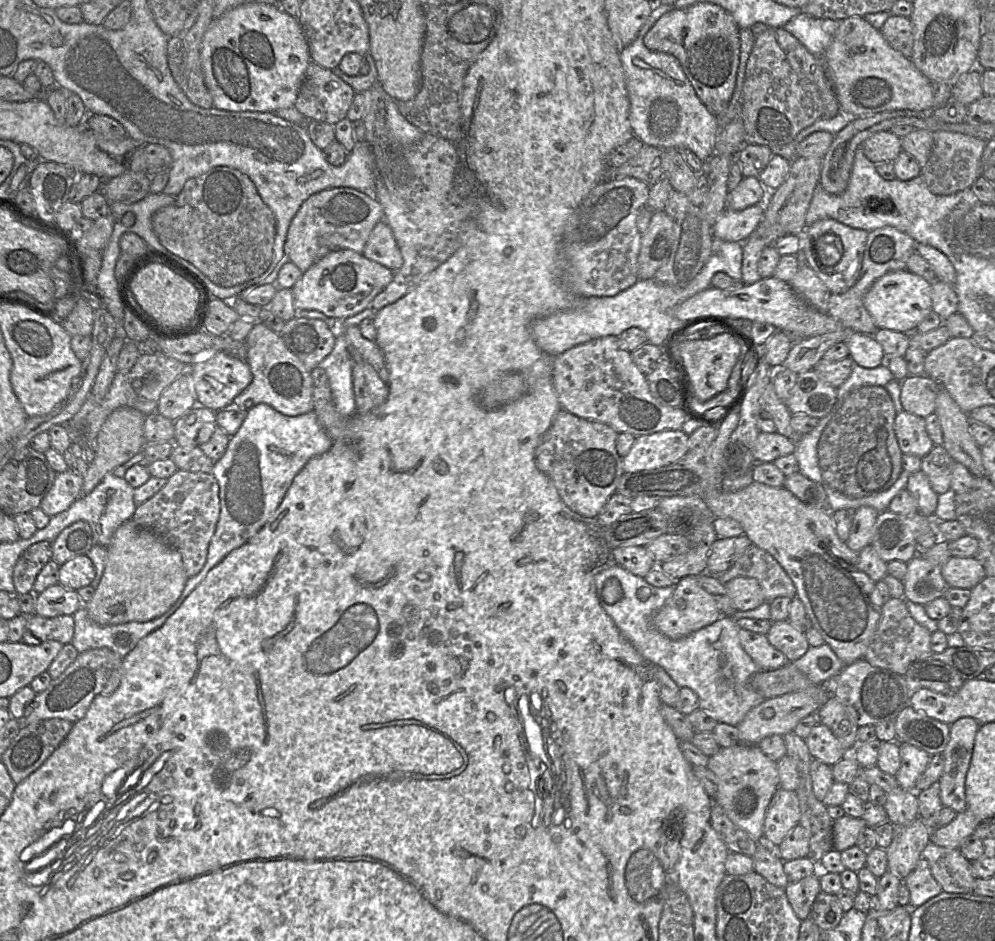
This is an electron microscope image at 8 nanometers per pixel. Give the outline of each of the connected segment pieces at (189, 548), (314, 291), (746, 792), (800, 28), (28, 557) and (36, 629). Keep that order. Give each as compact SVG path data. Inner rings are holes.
M177 469L155 495L136 507L131 520L175 548L181 554L185 573L190 578L198 574L206 562L219 514L219 485L215 477L210 473Z
M350 249L330 252L306 270L291 288L297 314L299 310L316 310L336 320L344 320L369 308L377 294L392 281L393 275L392 270L366 258L362 253Z
M738 744L720 748L709 757L707 768L717 778L717 792L713 804L718 805L727 817L744 830L755 842L763 837L765 812L776 790L779 774L775 761L767 757L757 745Z
M800 13L783 28L815 57L822 59L842 20L821 19Z
M51 541L33 544L20 555L13 571L13 582L17 596L33 593L37 575L51 558Z
M34 613L26 616L28 621L21 642L28 645L40 645L54 640L63 645L71 644L74 635L73 615L46 618Z

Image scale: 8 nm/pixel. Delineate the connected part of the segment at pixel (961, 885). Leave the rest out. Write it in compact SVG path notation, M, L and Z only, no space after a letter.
M929 842L922 851L931 873L942 891L973 893L977 877L972 872L971 861L959 849L945 848Z

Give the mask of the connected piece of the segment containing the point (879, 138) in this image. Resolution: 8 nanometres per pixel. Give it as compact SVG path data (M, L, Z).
M878 131L861 145L865 156L874 164L893 162L903 151L901 138L890 131Z

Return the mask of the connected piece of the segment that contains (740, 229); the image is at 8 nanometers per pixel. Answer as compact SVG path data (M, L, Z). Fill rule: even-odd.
M765 202L734 211L726 208L712 224L713 237L729 242L744 242L764 215Z

